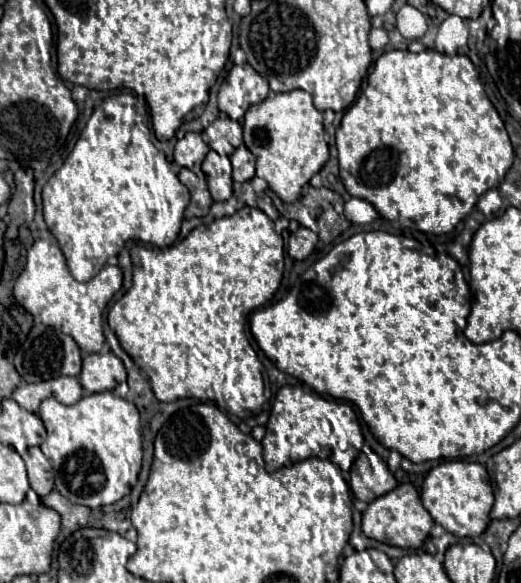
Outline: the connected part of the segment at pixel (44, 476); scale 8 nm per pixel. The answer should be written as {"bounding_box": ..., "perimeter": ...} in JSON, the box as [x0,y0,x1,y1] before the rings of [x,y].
{"bounding_box":[21,447,54,497],"perimeter":[[[29,447],[25,453],[21,453],[21,457],[23,457],[25,465],[27,465],[31,489],[39,497],[45,497],[47,493],[51,493],[51,489],[54,487],[54,474],[51,461],[41,453],[39,447]]]}

